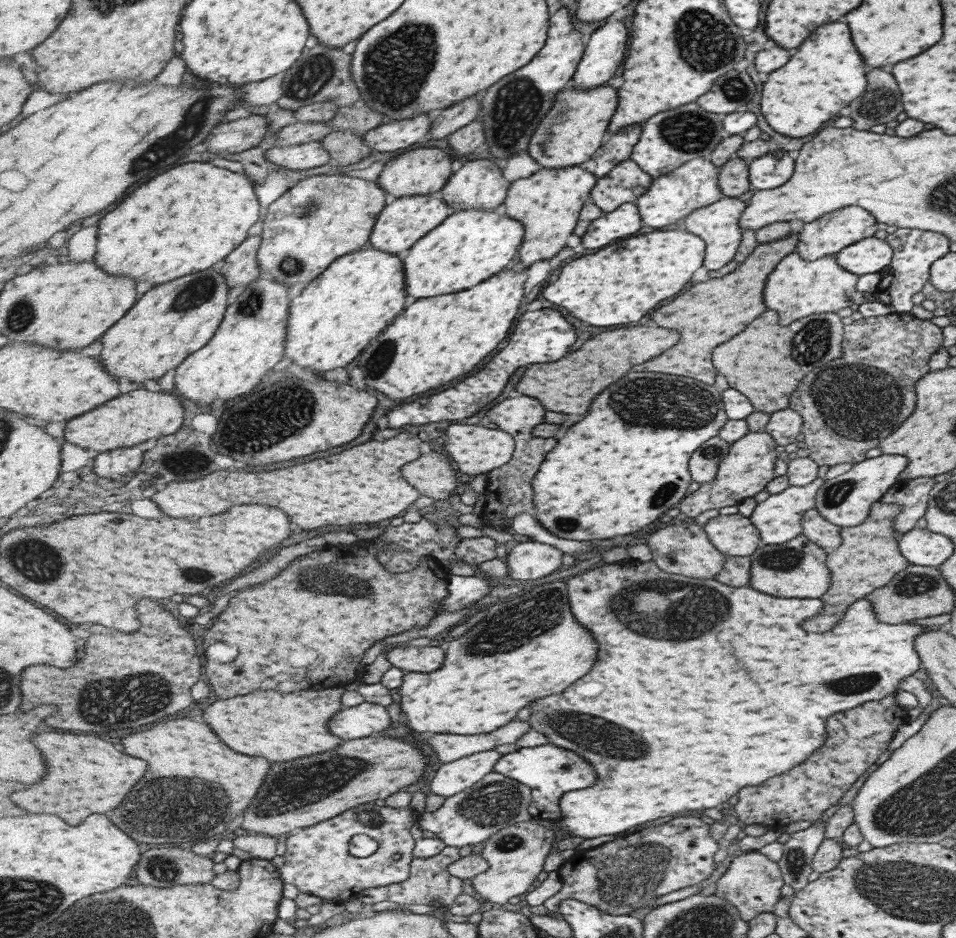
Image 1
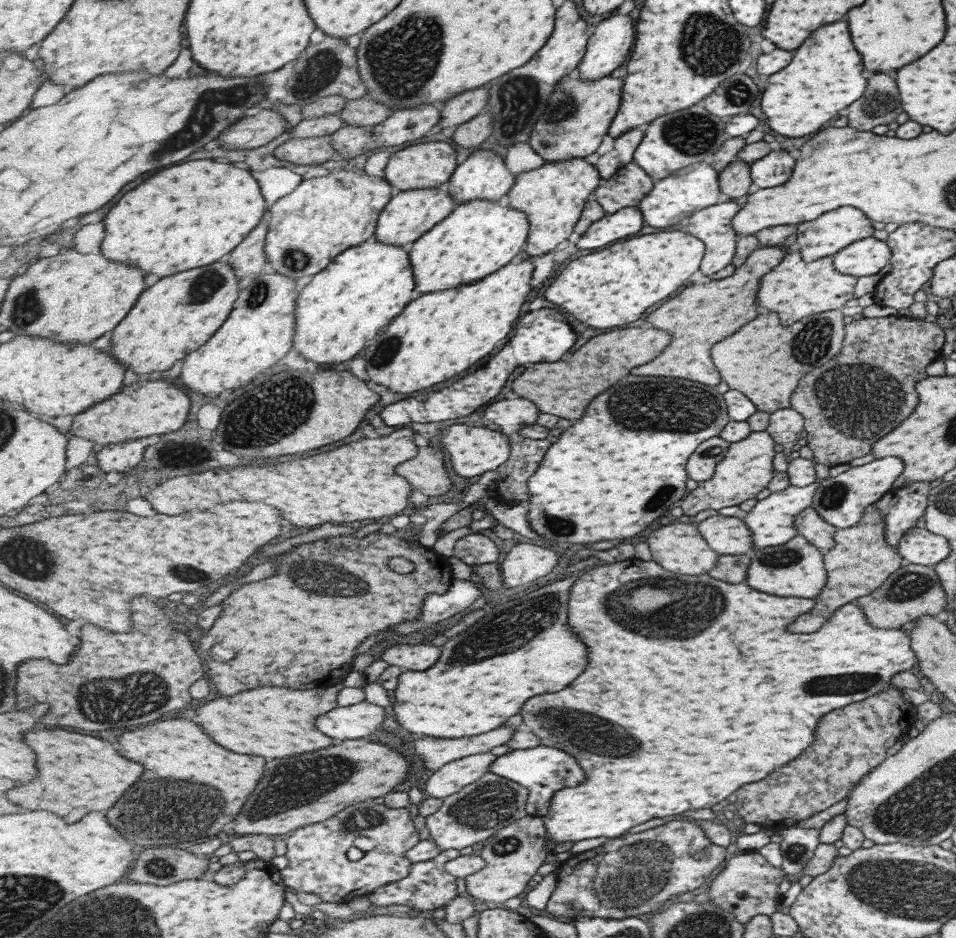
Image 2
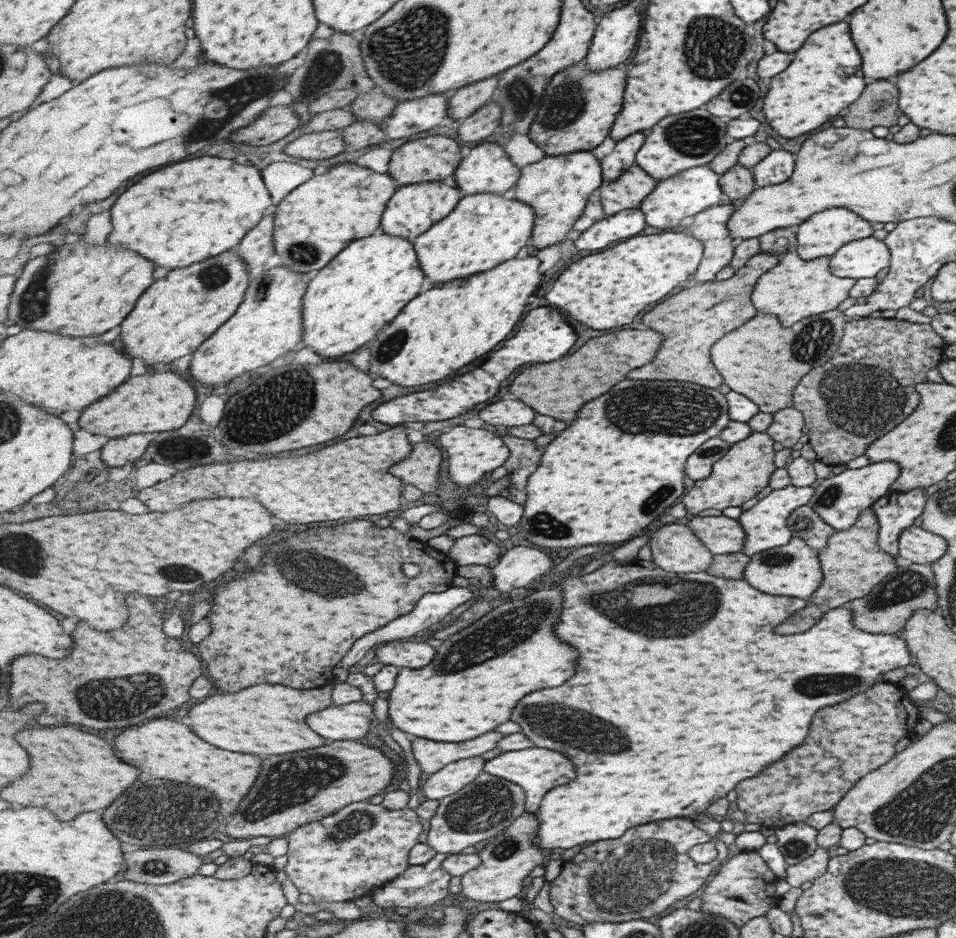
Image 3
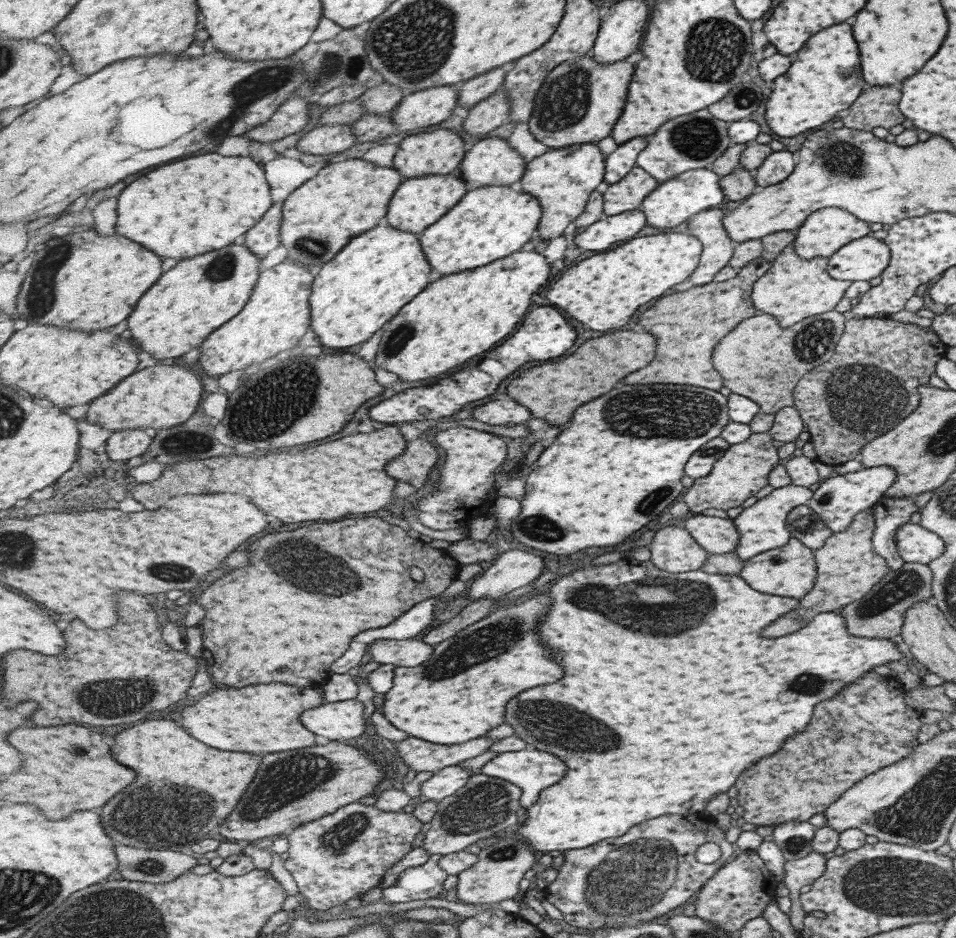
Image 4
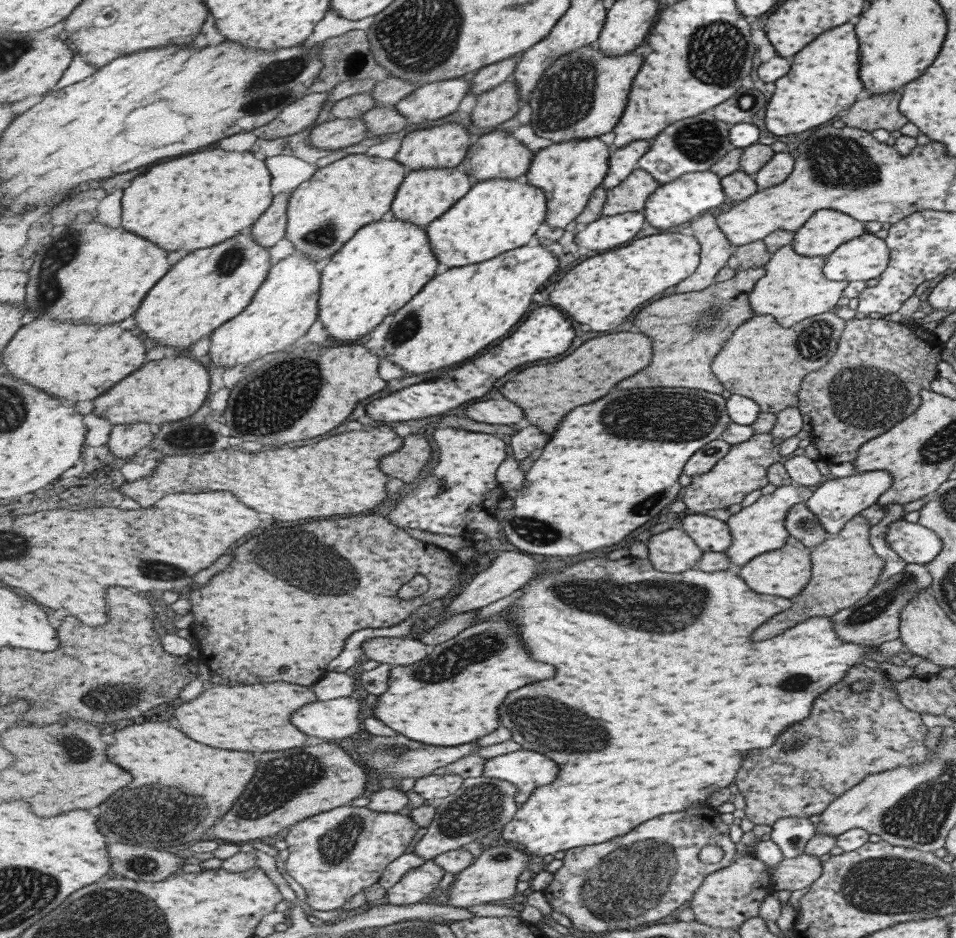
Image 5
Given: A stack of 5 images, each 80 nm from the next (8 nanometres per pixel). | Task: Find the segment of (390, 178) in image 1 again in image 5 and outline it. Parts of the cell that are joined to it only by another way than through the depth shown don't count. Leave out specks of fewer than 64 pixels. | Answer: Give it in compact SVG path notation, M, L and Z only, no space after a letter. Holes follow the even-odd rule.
M447 123L437 127L411 131L403 139L401 150L397 153L396 159L404 164L409 173L424 168L455 168L468 158L471 147L469 144L471 144L469 132L463 126Z

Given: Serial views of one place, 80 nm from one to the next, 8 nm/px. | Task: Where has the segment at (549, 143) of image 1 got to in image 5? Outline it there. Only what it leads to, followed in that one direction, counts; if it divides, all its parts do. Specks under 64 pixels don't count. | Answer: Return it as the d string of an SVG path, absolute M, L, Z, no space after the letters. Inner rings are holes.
M598 41L557 59L532 92L530 124L537 136L554 143L577 138L595 138L614 132L627 108L631 84L643 66L637 54L611 58L599 49Z

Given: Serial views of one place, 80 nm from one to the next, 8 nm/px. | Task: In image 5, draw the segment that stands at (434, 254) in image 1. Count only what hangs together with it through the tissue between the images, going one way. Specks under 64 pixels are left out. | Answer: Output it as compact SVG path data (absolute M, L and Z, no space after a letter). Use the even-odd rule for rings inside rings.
M496 178L495 180L475 181L472 190L440 219L426 227L426 231L433 252L436 253L438 261L441 263L441 268L446 270L485 263L486 260L493 260L505 252L529 245L547 218L548 198L544 190L529 184L528 181L520 184L513 178Z

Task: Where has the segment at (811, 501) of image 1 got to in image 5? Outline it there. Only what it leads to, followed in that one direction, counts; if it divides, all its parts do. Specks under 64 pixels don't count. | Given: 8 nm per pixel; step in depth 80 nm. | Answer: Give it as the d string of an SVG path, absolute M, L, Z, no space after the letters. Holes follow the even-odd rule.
M796 484L777 487L771 494L760 496L751 506L742 508L733 515L731 514L726 523L728 524L729 532L732 534L733 546L730 544L728 550L725 550L724 553L728 560L732 562L735 570L758 554L775 551L783 546L783 542L788 536L784 530L786 512L793 505L805 503L812 491L812 488Z

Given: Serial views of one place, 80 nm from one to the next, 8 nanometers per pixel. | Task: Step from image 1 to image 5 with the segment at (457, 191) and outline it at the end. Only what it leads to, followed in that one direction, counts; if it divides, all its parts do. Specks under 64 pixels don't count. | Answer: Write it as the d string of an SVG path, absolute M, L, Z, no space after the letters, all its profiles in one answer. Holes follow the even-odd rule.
M494 130L478 138L463 166L474 181L527 175L534 152L511 133Z

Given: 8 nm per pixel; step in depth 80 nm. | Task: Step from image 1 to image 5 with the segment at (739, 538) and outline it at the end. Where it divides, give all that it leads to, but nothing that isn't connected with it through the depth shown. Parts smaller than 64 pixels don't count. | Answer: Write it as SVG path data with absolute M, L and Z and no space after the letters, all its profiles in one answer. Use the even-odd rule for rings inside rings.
M704 513L687 515L681 521L681 527L704 552L723 553L728 550L732 540L732 534L725 521Z

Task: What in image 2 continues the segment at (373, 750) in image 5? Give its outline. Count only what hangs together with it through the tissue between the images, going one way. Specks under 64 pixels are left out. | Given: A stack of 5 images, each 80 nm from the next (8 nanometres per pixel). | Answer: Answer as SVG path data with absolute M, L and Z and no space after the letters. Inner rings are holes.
M499 728L483 736L471 736L461 740L449 740L449 738L421 738L417 740L417 754L425 760L425 766L435 772L442 766L449 764L459 758L492 752L497 746L504 746L509 743L515 732L522 728Z

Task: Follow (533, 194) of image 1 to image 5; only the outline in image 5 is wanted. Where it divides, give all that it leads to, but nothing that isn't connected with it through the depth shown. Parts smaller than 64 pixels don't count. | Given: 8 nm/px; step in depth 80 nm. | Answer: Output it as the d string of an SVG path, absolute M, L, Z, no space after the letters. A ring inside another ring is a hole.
M577 138L567 142L553 143L540 150L534 157L527 174L527 181L546 192L548 218L553 228L565 228L585 210L596 188L604 184L609 172L609 161L613 151L607 144L595 138Z

